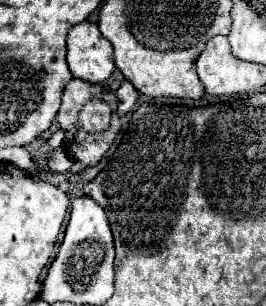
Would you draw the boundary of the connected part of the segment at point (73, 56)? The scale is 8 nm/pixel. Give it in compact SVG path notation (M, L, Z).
M80 22L68 32L67 64L74 78L86 80L90 84L104 82L116 70L114 66L114 48L100 34L98 24Z

